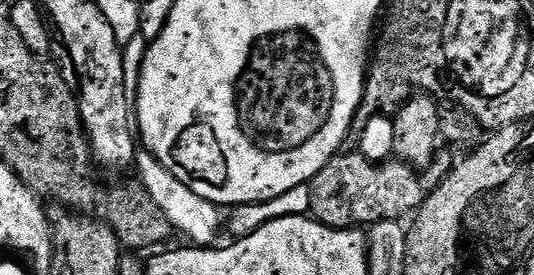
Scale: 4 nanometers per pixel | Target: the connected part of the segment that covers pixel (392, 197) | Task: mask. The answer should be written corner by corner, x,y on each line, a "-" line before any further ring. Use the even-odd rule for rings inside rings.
340,152
309,182
310,216
331,229
354,229
370,227
378,221
399,221
406,213
414,214
423,204
425,188
419,177
416,170
398,159
376,163
365,159
360,152

